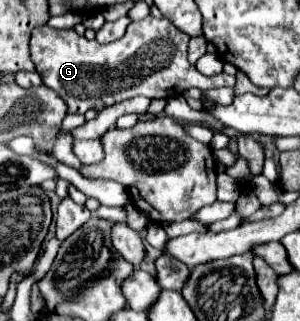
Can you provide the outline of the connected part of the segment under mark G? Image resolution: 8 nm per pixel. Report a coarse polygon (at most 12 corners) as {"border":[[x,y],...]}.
{"border":[[167,19],[109,45],[35,27],[31,59],[67,113],[235,85],[187,61]]}

